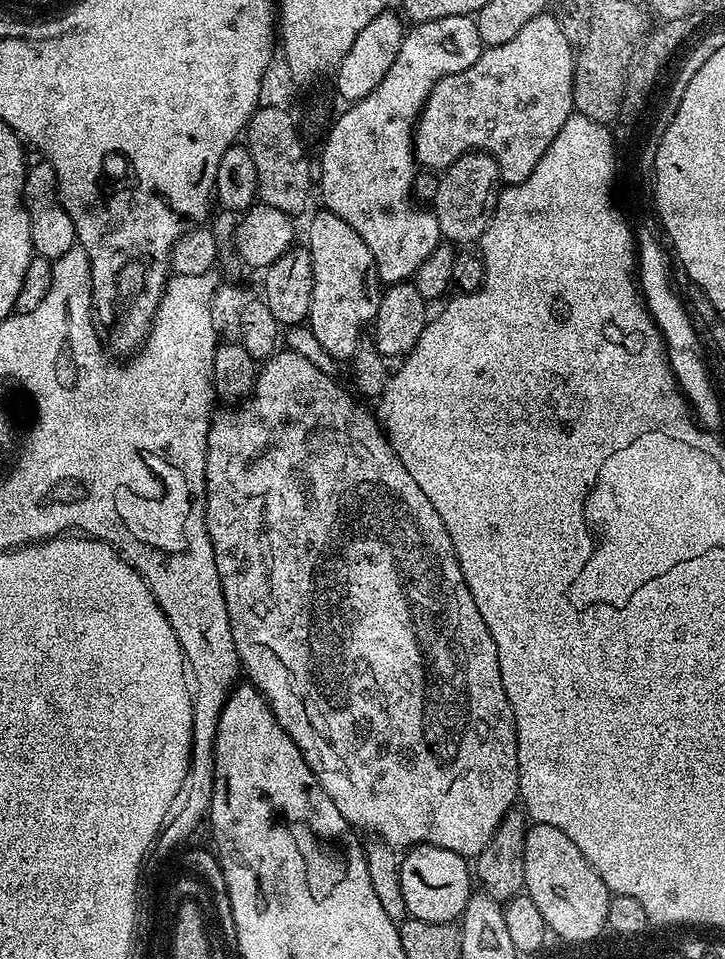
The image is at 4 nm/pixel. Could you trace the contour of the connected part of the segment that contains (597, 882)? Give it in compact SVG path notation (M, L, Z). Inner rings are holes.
M533 823L529 827L526 834L524 892L534 902L534 906L538 906L548 931L553 937L557 938L563 933L564 936L580 938L590 936L592 938L594 934L602 932L604 926L607 925L610 893L606 882L602 882L602 878L594 870L594 866L590 866L590 862L586 862L582 850L578 850L578 846L574 846L574 842L570 842L570 838L566 838L566 834L562 834L562 830L558 830L554 826Z

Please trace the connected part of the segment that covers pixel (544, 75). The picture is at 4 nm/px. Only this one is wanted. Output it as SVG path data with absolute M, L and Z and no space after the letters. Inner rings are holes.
M541 14L530 18L530 22L526 22L526 26L522 26L522 30L518 30L518 34L514 34L514 38L510 38L510 42L502 42L502 46L494 46L493 48L485 47L481 51L478 62L474 62L474 66L470 66L466 70L462 70L458 74L450 74L446 78L442 78L434 86L434 90L430 90L430 94L426 98L424 108L420 112L420 116L416 119L416 130L412 137L412 146L416 154L417 165L424 170L445 170L458 158L462 158L467 152L486 152L497 162L497 168L500 171L500 179L505 185L521 184L530 178L530 174L534 170L534 166L538 166L538 162L542 162L542 154L546 154L546 150L550 146L550 142L554 142L554 138L558 138L558 130L562 130L562 126L566 122L566 118L573 115L574 105L572 102L572 83L574 82L574 70L576 62L574 59L574 44L564 33L564 28L549 14Z

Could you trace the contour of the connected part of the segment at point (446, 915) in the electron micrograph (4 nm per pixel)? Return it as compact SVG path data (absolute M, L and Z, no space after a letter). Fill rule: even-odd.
M414 844L407 849L400 862L400 877L408 916L422 922L451 924L459 921L474 891L474 872L469 861L454 854L454 850L433 844Z

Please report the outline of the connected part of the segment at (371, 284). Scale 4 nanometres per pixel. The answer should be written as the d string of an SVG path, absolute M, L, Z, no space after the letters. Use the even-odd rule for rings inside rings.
M327 210L320 213L308 224L308 241L306 247L310 254L310 262L314 262L314 294L310 298L307 327L312 327L312 336L320 343L324 352L329 352L336 360L351 361L356 355L356 349L362 343L360 335L364 327L371 325L376 319L376 311L380 305L382 285L380 276L376 273L374 254L370 254L370 246L362 242L358 230L350 226L350 222L342 222L338 214Z

